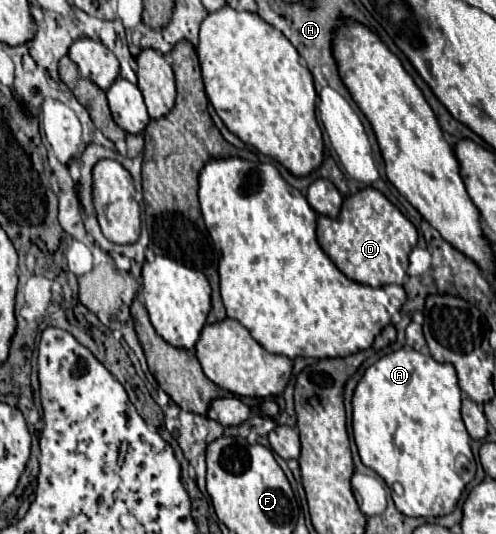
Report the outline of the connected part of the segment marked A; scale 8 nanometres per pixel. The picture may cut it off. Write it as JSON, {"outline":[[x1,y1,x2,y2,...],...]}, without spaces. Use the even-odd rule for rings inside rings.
{"outline":[[412,348,394,350,368,366,354,390,352,432,358,454,364,466,376,470,388,486,392,486,394,482,402,484,404,494,392,498,396,508,406,516,430,518,450,514,464,486,474,478,476,462,470,450,470,436,460,416,460,394,462,392,452,364,436,362,430,354,416,352],[458,456,466,458,464,468,458,468]]}

